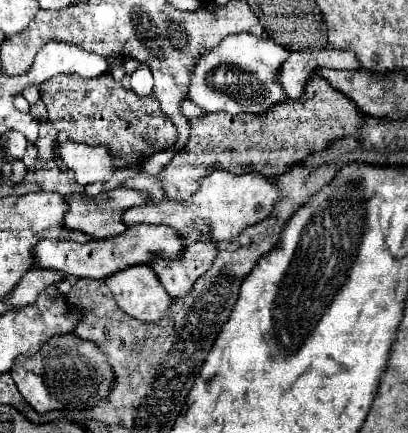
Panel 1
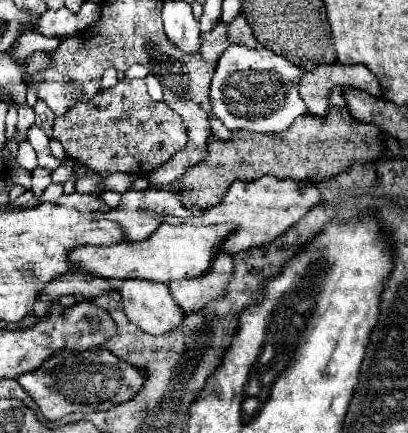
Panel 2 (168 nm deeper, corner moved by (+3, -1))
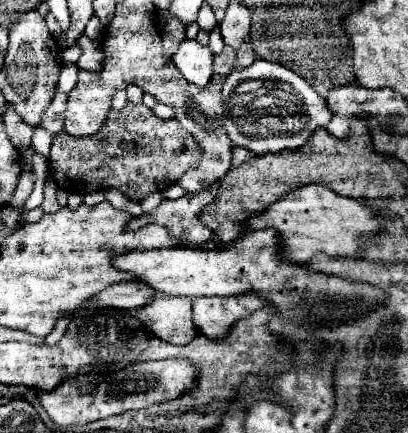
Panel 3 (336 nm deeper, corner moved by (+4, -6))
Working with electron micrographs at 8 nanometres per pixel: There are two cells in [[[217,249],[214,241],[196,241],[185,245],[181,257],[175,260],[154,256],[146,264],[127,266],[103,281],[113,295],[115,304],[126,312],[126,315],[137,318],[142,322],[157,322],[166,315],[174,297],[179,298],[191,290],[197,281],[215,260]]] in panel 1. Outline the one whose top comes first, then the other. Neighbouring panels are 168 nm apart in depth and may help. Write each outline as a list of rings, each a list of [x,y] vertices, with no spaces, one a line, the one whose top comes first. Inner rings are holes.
[[[196,241],[185,245],[181,257],[172,260],[154,256],[147,266],[156,273],[167,294],[179,298],[208,270],[216,253],[214,241]]]
[[[146,264],[127,266],[111,276],[104,278],[106,286],[113,295],[115,304],[126,312],[126,315],[137,318],[142,322],[157,322],[166,315],[172,296],[162,287],[156,273]]]

